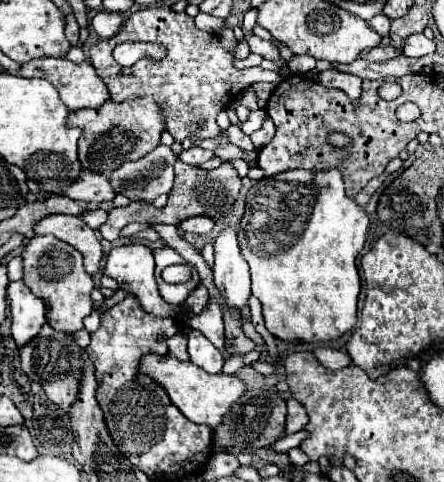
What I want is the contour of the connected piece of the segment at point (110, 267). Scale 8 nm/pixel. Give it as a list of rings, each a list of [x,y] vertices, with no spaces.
[[[131,243],[131,245],[123,245],[123,247],[115,247],[111,249],[107,261],[105,261],[105,267],[103,267],[103,275],[107,277],[113,277],[121,289],[133,293],[141,307],[147,311],[147,313],[153,313],[153,315],[161,315],[161,317],[177,317],[179,315],[179,307],[171,309],[159,295],[157,291],[157,283],[155,283],[155,275],[153,275],[153,269],[155,269],[155,263],[153,263],[153,251],[147,247],[147,245],[139,245],[139,243]]]

